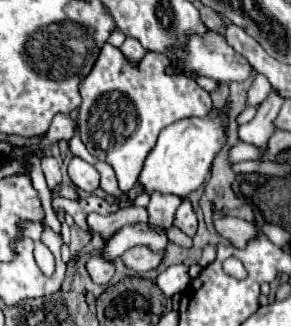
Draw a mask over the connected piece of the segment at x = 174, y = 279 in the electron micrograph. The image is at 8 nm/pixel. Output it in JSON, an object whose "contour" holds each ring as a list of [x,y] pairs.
{"contour":[[[176,264],[168,266],[164,272],[158,274],[156,286],[170,298],[176,292],[182,292],[188,286],[188,266],[186,264]]]}

